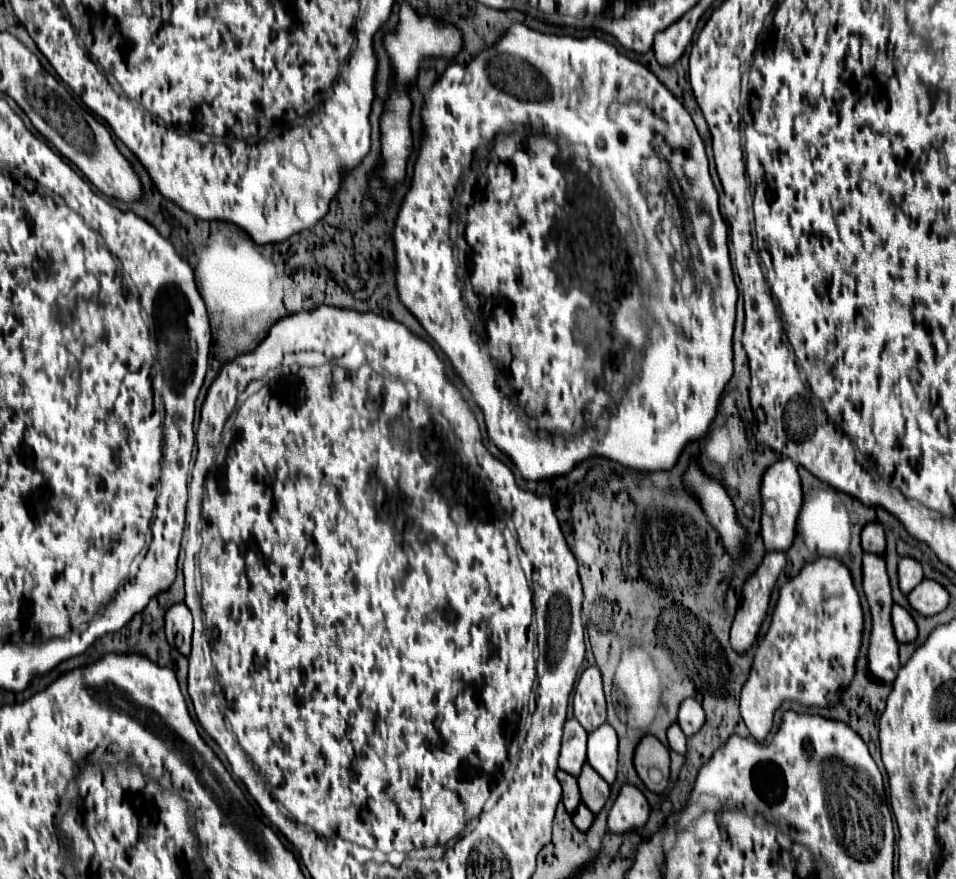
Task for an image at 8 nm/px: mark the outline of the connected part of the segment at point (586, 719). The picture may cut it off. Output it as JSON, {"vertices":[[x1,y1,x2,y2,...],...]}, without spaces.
{"vertices":[[595,665,587,667,579,677,579,683,575,687,573,711,575,719,583,725,587,733,595,731,599,725,605,723,605,697,601,673]]}

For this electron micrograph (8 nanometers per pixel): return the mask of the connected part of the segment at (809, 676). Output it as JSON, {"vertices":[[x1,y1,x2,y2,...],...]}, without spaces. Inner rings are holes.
{"vertices":[[815,559,789,579,771,615,771,625,757,645,751,671,741,687,741,717,759,741,773,725,773,713,783,701,829,707,841,697,841,685,851,683,861,647,863,609,851,575,837,559]]}

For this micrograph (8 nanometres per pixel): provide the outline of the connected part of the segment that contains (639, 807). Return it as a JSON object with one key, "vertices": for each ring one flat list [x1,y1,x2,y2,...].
{"vertices":[[625,783,609,811,607,825,613,833,625,833,629,829,643,827,649,819,649,803,645,795,635,787]]}

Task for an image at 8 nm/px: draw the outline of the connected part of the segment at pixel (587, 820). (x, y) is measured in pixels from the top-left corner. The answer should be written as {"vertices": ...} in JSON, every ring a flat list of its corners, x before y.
{"vertices":[[583,803,575,809,575,813,571,815,571,819,573,819,573,825,579,829,579,831,587,831,589,827,591,827,591,823,593,823,593,813,591,811,587,811,587,807,583,807]]}

